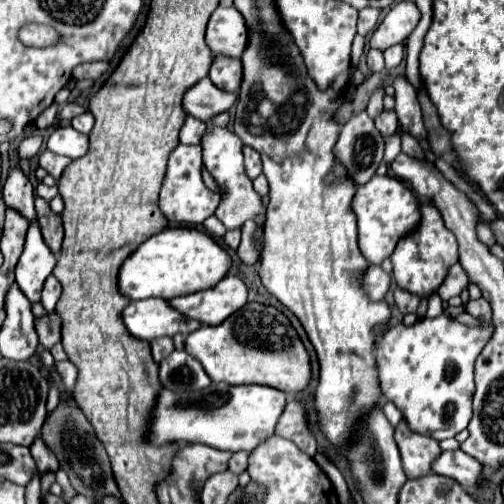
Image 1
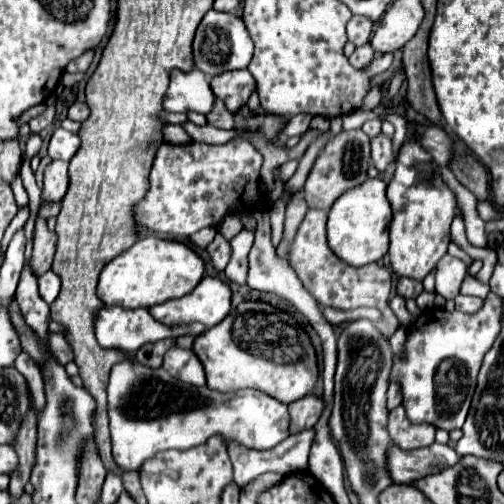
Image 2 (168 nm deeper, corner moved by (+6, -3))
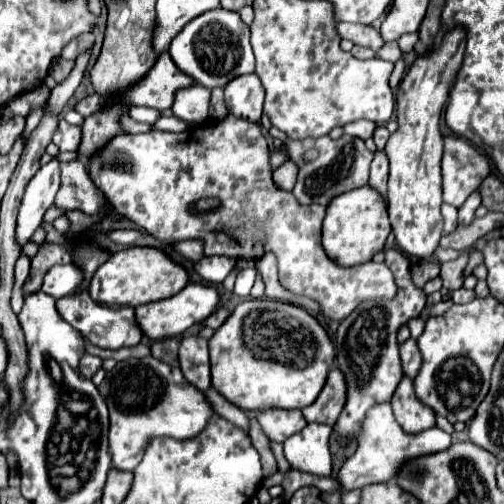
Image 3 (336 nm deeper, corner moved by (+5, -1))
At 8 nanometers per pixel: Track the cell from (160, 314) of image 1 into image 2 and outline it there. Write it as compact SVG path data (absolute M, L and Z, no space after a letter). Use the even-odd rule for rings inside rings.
M102 308L96 316L96 338L100 346L134 354L140 346L186 334L186 326L166 328L146 308Z

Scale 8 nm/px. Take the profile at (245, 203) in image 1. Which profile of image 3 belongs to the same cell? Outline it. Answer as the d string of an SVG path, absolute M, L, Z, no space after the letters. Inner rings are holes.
M199 84L181 88L175 92L175 102L171 106L173 116L179 114L189 124L203 122L209 116L209 98L211 98L211 90Z

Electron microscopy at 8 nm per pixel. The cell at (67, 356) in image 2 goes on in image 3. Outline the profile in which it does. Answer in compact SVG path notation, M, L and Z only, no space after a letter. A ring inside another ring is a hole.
M85 354L83 362L81 362L81 372L83 372L87 378L93 378L93 374L95 374L97 370L101 370L101 364L103 364L103 358Z

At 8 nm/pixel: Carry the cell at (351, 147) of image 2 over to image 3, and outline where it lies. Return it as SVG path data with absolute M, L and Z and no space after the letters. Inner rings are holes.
M329 136L323 138L307 138L307 140L285 140L283 142L291 162L299 166L297 184L293 188L293 196L299 204L323 204L327 206L335 196L355 190L367 184L369 180L369 164L373 160L373 152L365 148L365 142L353 136L341 136L339 140L331 140Z

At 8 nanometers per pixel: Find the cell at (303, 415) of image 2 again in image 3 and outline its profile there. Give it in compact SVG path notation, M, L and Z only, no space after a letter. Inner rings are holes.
M335 366L329 372L329 378L319 394L319 398L313 402L313 406L303 408L303 416L307 422L321 422L333 426L347 402L347 382L345 374Z

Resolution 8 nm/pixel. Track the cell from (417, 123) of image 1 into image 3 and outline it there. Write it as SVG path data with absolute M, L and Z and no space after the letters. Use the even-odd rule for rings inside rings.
M445 138L443 202L461 208L471 192L491 174L491 160L465 138Z

